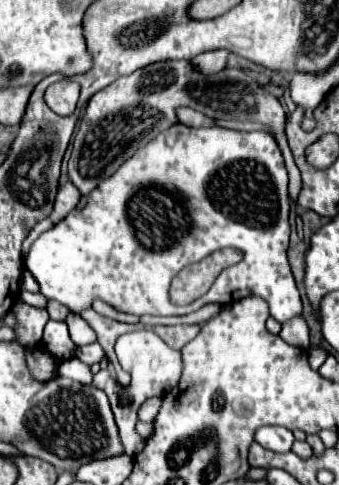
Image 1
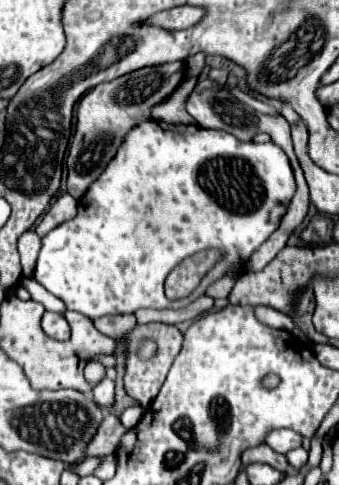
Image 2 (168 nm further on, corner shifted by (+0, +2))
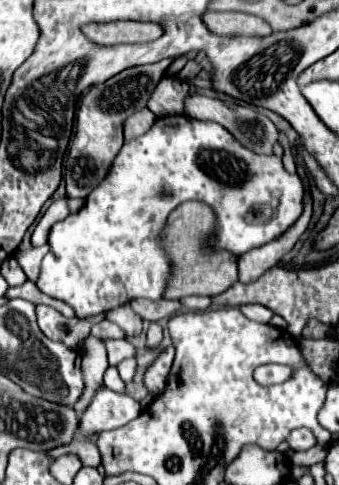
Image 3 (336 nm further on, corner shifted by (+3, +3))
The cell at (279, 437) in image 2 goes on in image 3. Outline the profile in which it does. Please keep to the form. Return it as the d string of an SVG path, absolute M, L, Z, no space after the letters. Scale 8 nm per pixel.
M294 429L294 431L286 437L286 443L290 445L292 451L304 451L304 449L310 449L312 445L316 445L314 435L308 433L308 429Z

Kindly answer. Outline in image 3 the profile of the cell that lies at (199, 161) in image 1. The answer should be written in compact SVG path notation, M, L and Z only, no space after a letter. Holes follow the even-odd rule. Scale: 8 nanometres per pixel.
M180 115L180 117L160 117L156 119L156 123L150 127L150 131L146 131L142 137L136 137L136 139L130 139L130 141L124 141L120 153L116 155L116 159L112 161L112 167L108 169L106 177L98 183L98 187L86 197L86 205L74 213L74 215L68 215L64 221L56 223L48 235L48 245L50 245L50 251L48 255L42 259L42 269L40 269L40 277L36 281L38 289L54 299L60 299L64 303L68 303L74 311L76 311L76 317L82 317L82 319L88 319L88 317L94 317L94 315L102 315L110 309L116 309L120 305L126 305L128 301L132 299L152 299L152 301L158 301L164 297L164 291L166 291L166 281L168 281L168 275L170 275L170 267L168 267L168 259L166 259L166 251L162 247L162 231L164 231L164 225L166 225L166 219L168 215L184 201L204 201L208 203L214 213L216 213L216 219L218 219L218 227L216 227L216 235L212 239L212 245L218 247L218 249L228 249L232 251L236 257L258 247L258 245L264 245L268 243L270 239L282 235L286 231L286 227L290 227L302 213L302 195L304 195L304 189L302 189L302 181L296 173L288 173L282 165L282 159L278 155L262 155L262 153L254 153L252 149L240 145L222 125L218 123L210 123L210 121L194 121L192 117L186 117L186 115ZM262 205L270 205L274 209L274 215L272 219L262 219L264 215L256 215L260 213L260 207Z

